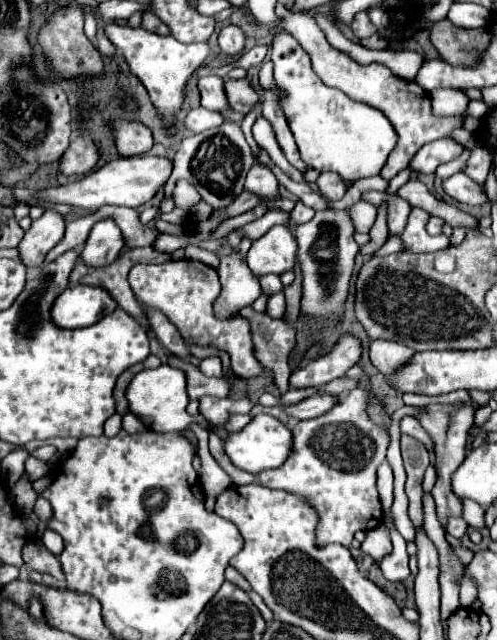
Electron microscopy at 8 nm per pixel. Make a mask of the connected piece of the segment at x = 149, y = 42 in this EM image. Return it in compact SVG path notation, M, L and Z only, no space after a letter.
M115 23L105 25L105 33L111 39L111 43L125 55L131 71L147 87L159 117L167 123L167 127L171 127L171 123L175 121L175 115L179 113L185 101L185 89L187 89L189 77L193 75L195 69L201 67L201 63L209 55L209 43L181 43L171 35L163 37L143 27L133 29L133 27L115 25Z

